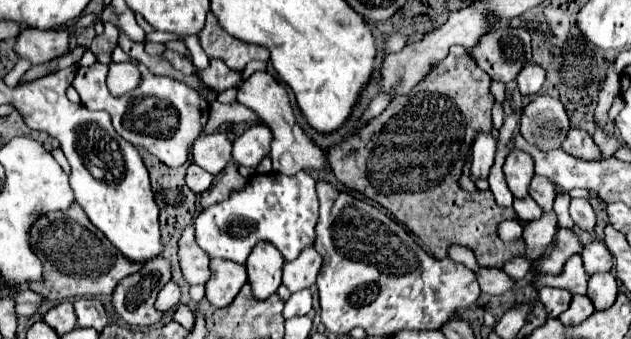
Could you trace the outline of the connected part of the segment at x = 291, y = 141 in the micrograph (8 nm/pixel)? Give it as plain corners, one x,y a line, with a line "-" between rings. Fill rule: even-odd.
255,72
251,74
239,88
237,88
237,102
243,106
255,110
261,118
263,124
267,124
273,132
273,142
271,142
271,160
273,160
273,172
285,174
285,176
295,176
299,170
325,170
327,160
325,154
311,142
311,138
301,130
297,124
287,88
279,84
269,72

